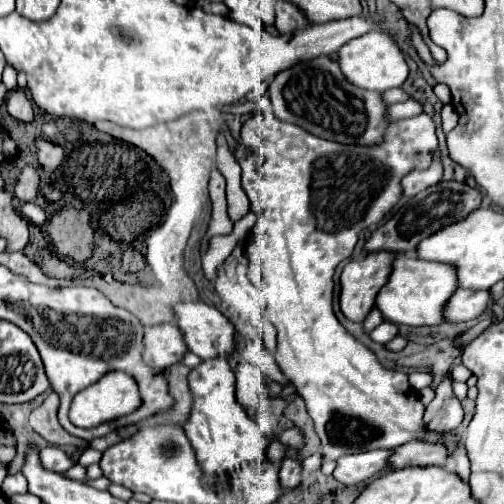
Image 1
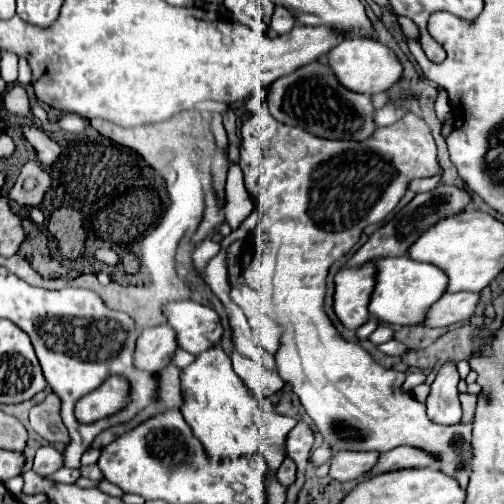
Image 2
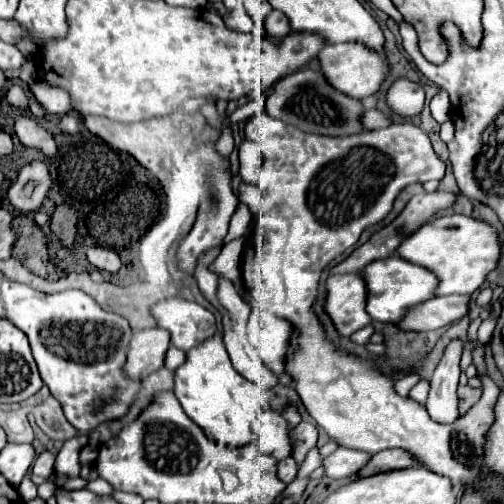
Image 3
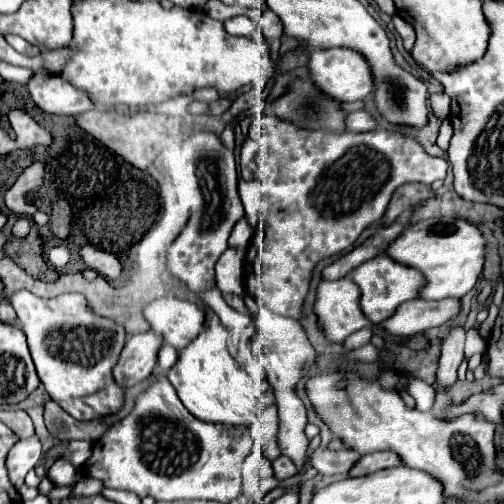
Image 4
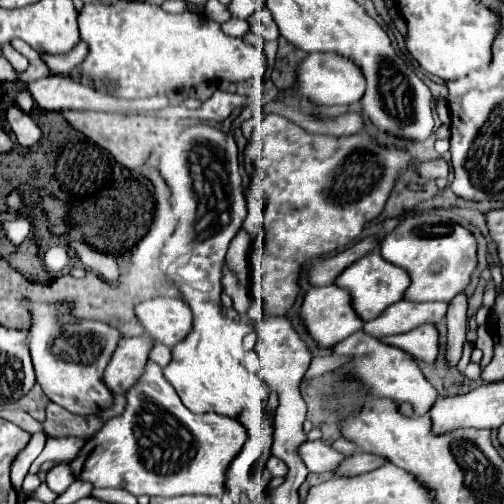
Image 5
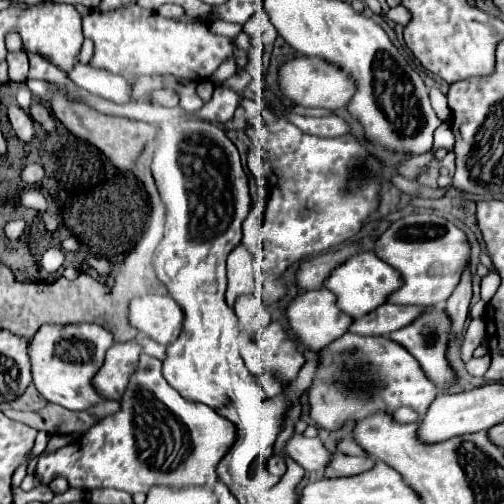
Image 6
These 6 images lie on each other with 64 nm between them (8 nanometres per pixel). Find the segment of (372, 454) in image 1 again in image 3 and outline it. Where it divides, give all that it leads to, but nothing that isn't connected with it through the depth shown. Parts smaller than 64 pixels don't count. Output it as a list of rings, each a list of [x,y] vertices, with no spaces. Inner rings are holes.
[[[338,448],[330,456],[322,458],[324,474],[328,478],[346,478],[358,474],[358,470],[368,462],[370,454],[360,452],[360,450],[348,450],[348,448]]]

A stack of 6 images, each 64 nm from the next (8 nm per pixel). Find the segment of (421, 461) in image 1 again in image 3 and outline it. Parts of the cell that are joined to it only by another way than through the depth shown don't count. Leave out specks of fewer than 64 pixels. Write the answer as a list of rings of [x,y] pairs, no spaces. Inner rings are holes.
[[[400,448],[396,450],[382,450],[378,454],[374,454],[368,464],[360,470],[360,476],[372,476],[378,472],[386,472],[386,470],[396,470],[396,468],[408,468],[408,466],[416,466],[416,462],[412,460],[412,456]]]

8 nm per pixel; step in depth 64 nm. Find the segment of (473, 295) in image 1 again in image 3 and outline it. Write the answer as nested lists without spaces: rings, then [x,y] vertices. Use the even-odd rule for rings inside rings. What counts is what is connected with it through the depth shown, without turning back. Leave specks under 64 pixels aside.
[[[440,296],[426,300],[424,304],[416,304],[416,308],[412,308],[396,326],[406,332],[438,330],[460,320],[468,312],[468,302],[470,296]]]

